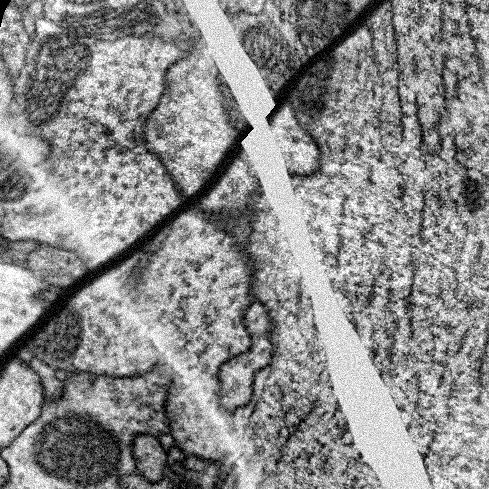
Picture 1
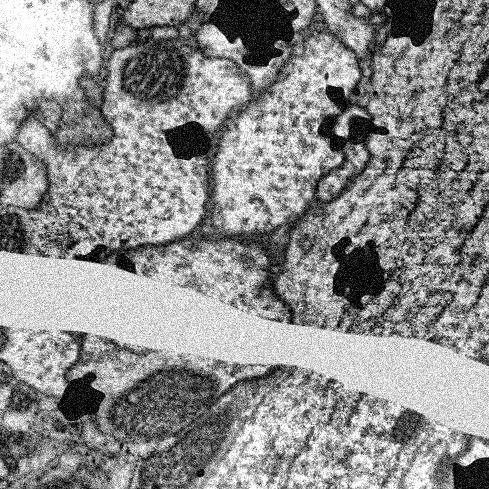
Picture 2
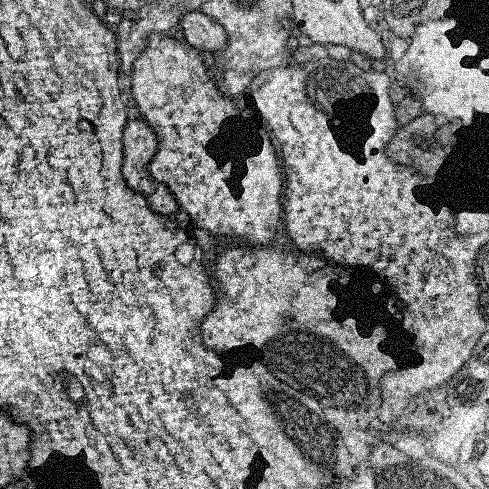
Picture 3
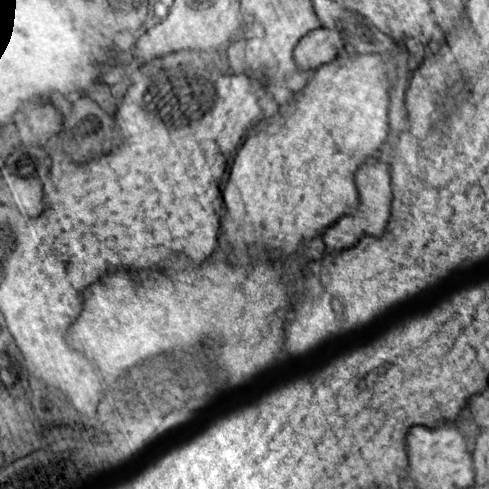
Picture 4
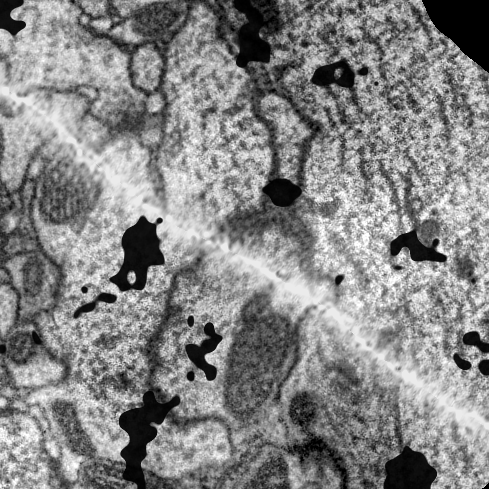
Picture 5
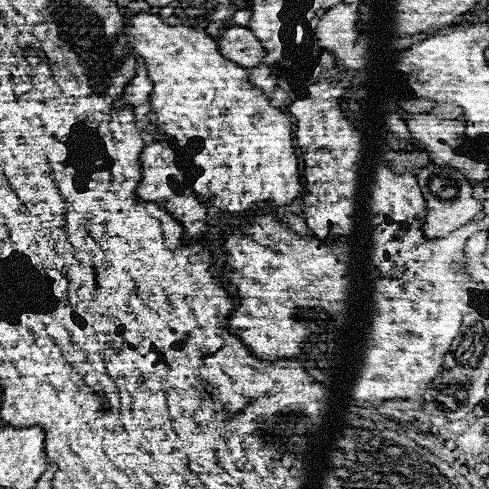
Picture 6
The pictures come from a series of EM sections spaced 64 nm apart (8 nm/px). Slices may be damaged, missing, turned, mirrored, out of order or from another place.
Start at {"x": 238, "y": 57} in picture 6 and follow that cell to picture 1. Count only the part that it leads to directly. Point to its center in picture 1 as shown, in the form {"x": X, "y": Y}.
{"x": 150, "y": 454}

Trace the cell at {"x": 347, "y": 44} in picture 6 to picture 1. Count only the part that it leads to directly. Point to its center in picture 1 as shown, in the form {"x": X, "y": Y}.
{"x": 13, "y": 398}

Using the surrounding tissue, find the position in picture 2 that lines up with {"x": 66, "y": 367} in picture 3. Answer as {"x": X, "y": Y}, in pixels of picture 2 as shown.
{"x": 430, "y": 332}

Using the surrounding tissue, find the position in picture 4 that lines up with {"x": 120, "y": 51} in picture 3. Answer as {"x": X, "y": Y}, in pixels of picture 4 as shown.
{"x": 404, "y": 89}

